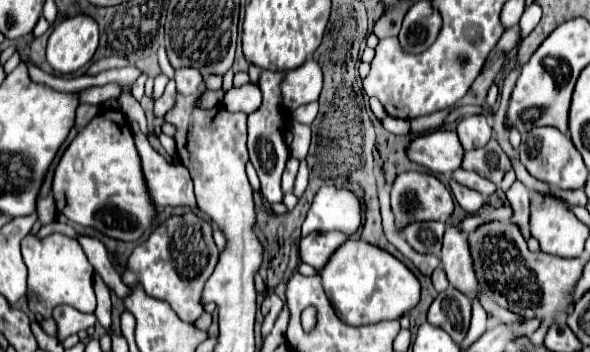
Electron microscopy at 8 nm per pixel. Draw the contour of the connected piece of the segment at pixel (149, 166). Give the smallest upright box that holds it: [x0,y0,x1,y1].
[131,120,197,210]

